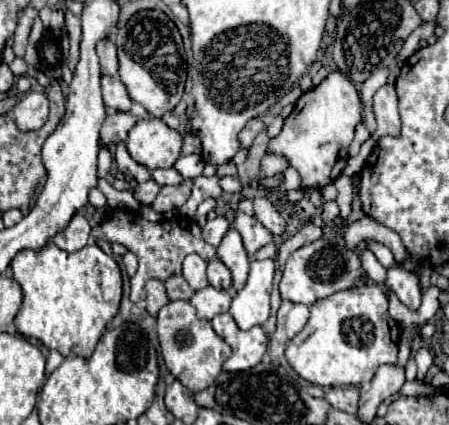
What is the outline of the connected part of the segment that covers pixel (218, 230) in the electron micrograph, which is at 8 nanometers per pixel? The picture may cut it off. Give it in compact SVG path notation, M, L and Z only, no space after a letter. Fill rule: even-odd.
M217 216L213 220L207 220L207 224L203 226L203 238L213 244L213 246L219 246L219 242L223 240L223 236L227 234L229 230L229 222L223 218L223 216Z

